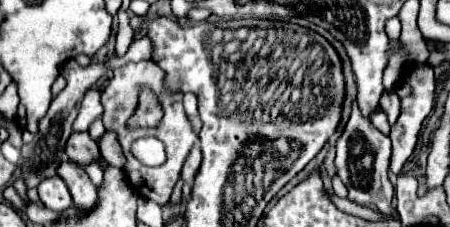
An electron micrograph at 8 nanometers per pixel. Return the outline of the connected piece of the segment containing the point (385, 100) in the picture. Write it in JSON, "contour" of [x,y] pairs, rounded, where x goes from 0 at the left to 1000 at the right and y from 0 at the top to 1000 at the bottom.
{"contour":[[[853,396],[842,441],[842,458],[860,502],[867,551],[873,551],[889,507],[889,436],[871,405],[873,401]]]}

